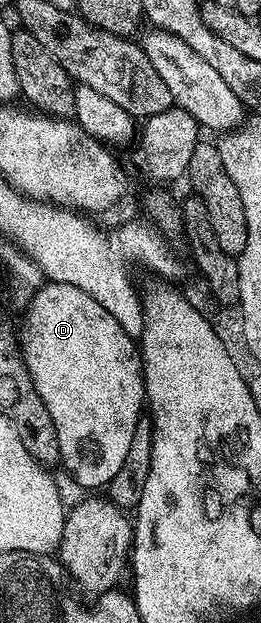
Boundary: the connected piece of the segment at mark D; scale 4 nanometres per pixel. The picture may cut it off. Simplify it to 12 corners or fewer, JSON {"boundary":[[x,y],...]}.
{"boundary":[[77,285],[31,294],[18,340],[84,491],[146,405],[133,334]]}

